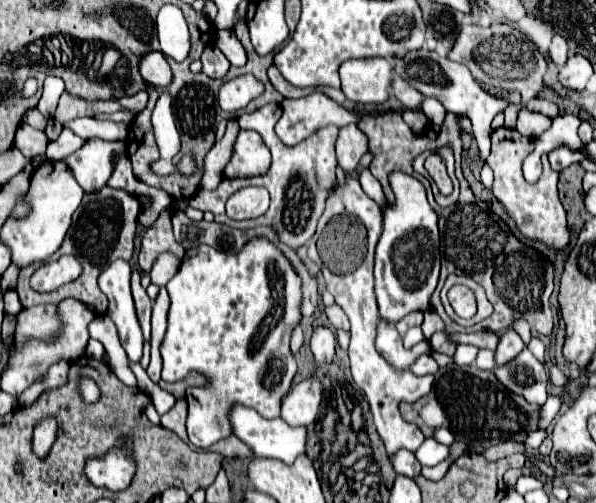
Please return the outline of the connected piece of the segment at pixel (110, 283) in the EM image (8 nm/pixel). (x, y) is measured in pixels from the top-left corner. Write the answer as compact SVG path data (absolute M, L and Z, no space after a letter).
M115 260L101 272L99 288L109 300L107 316L115 322L121 344L123 344L129 360L139 362L141 350L143 350L143 334L141 334L137 316L135 316L129 278L131 278L129 262Z

